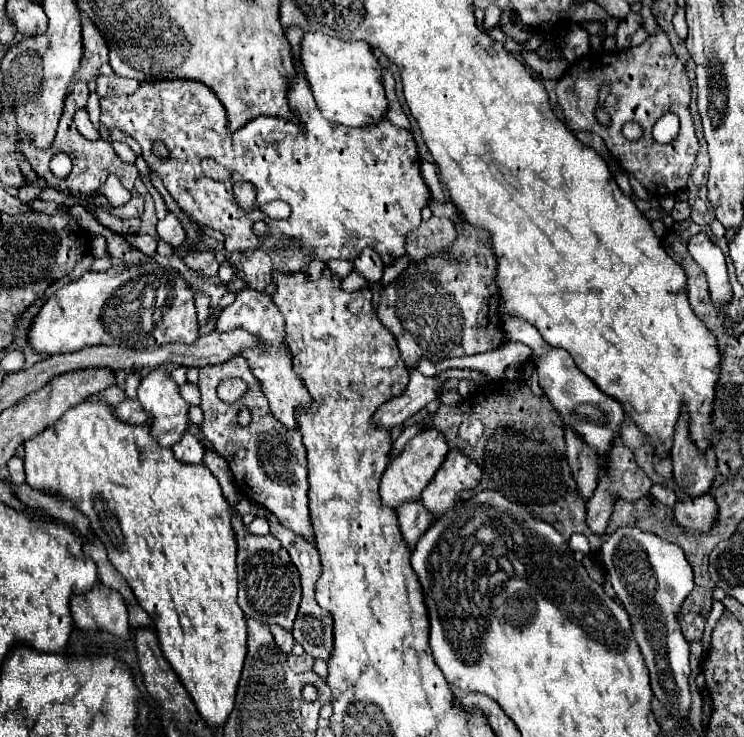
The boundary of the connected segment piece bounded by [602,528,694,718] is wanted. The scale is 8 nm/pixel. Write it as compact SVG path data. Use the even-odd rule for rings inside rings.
M622 528L616 530L608 542L604 542L602 560L606 564L608 580L612 582L618 600L632 618L636 642L650 670L654 696L670 714L686 718L692 708L692 692L688 684L690 644L680 632L676 614L680 610L680 604L694 588L694 574L684 556L684 550L680 550L676 544L668 544L654 534L636 528Z

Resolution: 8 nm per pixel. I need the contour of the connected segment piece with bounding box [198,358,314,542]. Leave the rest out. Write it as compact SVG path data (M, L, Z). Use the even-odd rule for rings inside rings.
M234 358L228 364L204 366L200 368L200 396L204 410L202 432L212 442L212 448L228 462L230 472L234 476L236 490L256 502L266 506L278 522L314 542L314 534L310 528L310 510L308 510L308 482L306 482L306 448L302 444L300 430L290 430L282 422L272 418L268 410L268 400L264 398L260 380L252 374L246 358ZM224 378L240 378L248 384L246 394L236 402L224 402L218 398L218 386ZM240 406L248 406L252 412L252 420L246 428L238 424L238 410Z

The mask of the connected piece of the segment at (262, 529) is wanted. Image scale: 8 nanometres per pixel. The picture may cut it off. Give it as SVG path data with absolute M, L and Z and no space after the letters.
M254 518L254 522L248 526L248 530L252 534L258 534L258 536L266 536L270 534L270 522L266 518Z

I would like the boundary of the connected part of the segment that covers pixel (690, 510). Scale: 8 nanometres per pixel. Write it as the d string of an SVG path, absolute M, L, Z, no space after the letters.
M704 494L698 498L686 496L684 500L676 500L674 504L676 522L698 532L708 532L710 522L716 518L716 502L712 496Z

